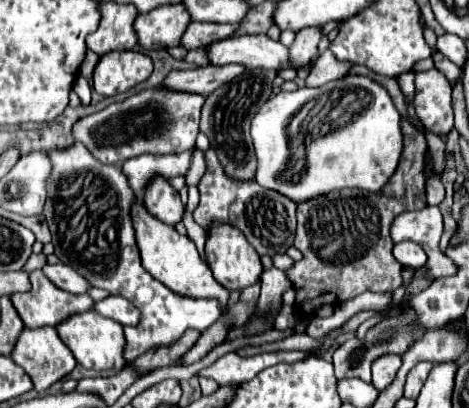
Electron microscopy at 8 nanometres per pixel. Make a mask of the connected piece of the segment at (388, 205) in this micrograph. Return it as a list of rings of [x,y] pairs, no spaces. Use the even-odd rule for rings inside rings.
[[[403,117],[403,157],[399,159],[399,169],[391,175],[391,181],[385,185],[385,191],[379,193],[363,193],[363,189],[341,189],[339,193],[329,193],[329,197],[315,197],[315,201],[303,201],[297,207],[297,235],[295,247],[303,253],[303,259],[297,261],[287,277],[291,279],[297,291],[297,309],[301,313],[313,313],[323,303],[341,303],[361,295],[363,291],[373,293],[393,293],[401,287],[401,263],[393,257],[393,241],[389,237],[391,221],[403,213],[405,209],[417,211],[427,205],[425,201],[425,151],[427,141],[421,133],[409,131],[409,121]],[[409,195],[409,203],[401,203],[401,199]]]

